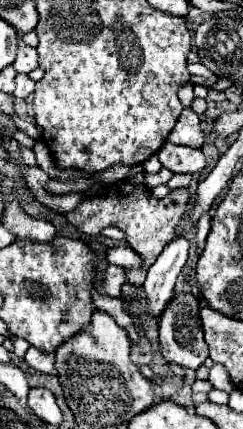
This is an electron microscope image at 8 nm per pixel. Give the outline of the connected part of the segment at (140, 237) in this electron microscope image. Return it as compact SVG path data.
M120 180L110 186L118 186L118 188L106 188L106 192L102 196L84 200L74 212L66 214L66 220L72 226L76 226L80 232L86 232L86 234L100 232L106 226L118 226L120 230L124 230L126 242L130 244L130 248L136 250L144 258L142 270L128 270L128 282L142 284L148 266L152 266L152 262L156 262L156 258L160 256L166 242L176 236L176 224L186 214L186 202L188 202L190 194L188 194L188 190L174 190L166 198L158 200L150 194L150 190L146 190L142 186L134 186L128 180Z

